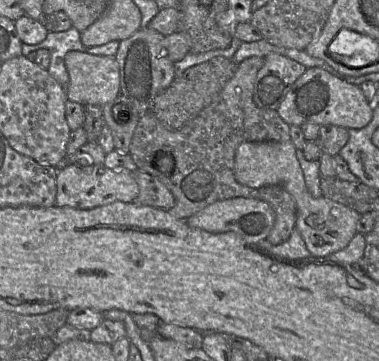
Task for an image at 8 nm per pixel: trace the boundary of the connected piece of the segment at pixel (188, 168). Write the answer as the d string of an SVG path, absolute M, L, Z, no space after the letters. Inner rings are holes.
M257 56L239 63L234 75L213 102L178 130L163 126L153 113L142 114L128 154L137 170L157 178L172 192L175 205L168 212L177 219L186 220L205 207L230 198L245 197L267 202L275 212L275 222L267 239L278 245L285 242L295 228L294 198L280 185L259 188L242 185L234 174L235 152L241 143L290 141L289 125L277 111L258 108L253 101L255 79L263 64L264 57ZM165 153L171 154L175 161L170 174L164 174L156 167L156 159Z

